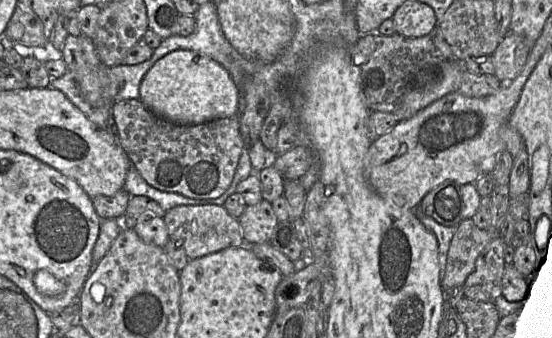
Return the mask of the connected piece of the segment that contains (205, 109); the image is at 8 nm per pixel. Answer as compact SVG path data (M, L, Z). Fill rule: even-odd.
M176 50L158 60L140 85L140 101L155 115L179 125L198 125L238 114L238 90L229 72L210 57Z

